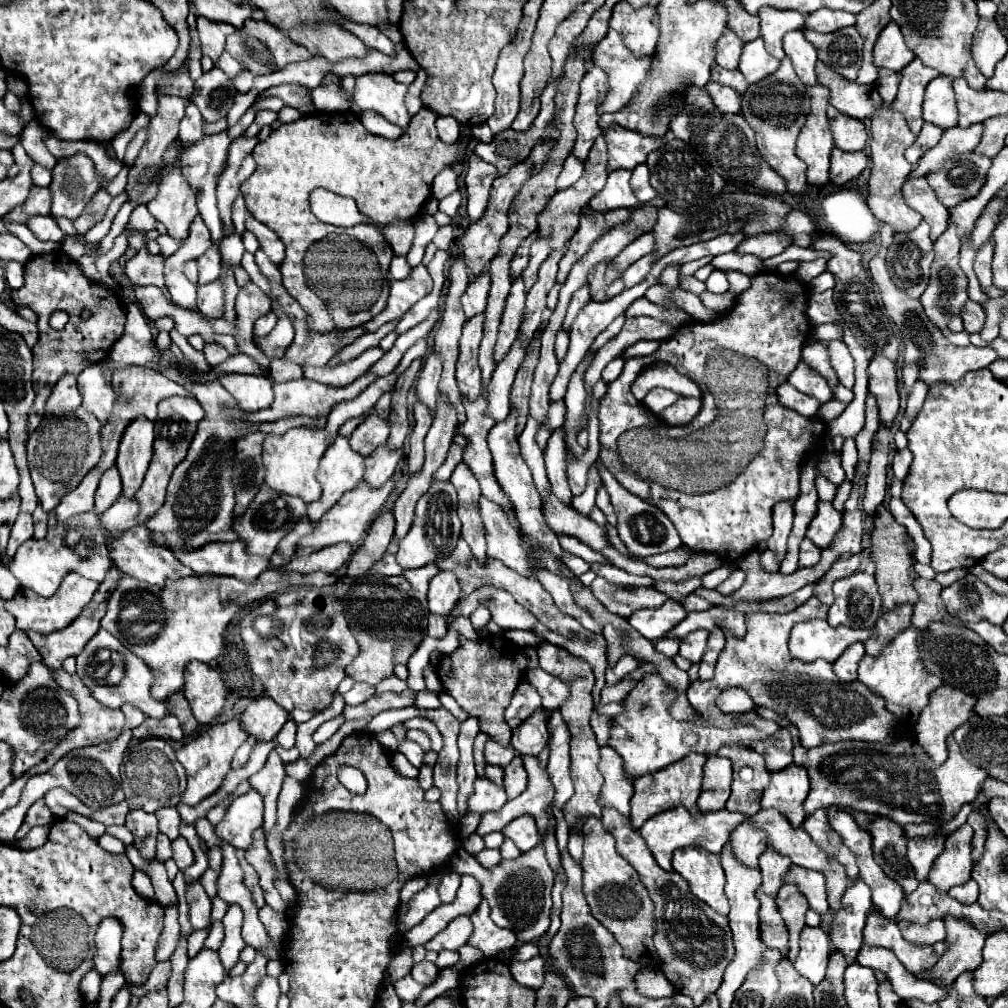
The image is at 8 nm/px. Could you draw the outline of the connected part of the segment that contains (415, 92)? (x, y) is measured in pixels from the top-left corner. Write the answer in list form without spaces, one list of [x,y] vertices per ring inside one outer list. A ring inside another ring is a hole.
[[[419,68],[419,70],[417,70],[417,78],[415,78],[415,82],[409,86],[409,90],[407,90],[407,94],[405,94],[405,106],[407,106],[407,110],[409,110],[411,116],[417,114],[417,112],[423,108],[419,94],[421,94],[421,90],[423,90],[425,80],[427,80],[427,74]]]

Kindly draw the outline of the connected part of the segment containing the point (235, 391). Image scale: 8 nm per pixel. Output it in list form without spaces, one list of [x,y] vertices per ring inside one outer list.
[[[221,374],[221,386],[235,398],[235,402],[247,410],[257,412],[273,402],[273,384],[263,376],[243,376],[243,374]]]

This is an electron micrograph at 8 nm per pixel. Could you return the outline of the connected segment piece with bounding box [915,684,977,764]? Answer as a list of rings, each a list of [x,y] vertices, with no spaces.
[[[947,684],[939,686],[937,690],[931,692],[931,700],[929,704],[925,706],[925,710],[919,714],[919,720],[915,724],[915,738],[921,742],[923,750],[933,758],[935,764],[943,764],[947,760],[947,736],[955,732],[955,728],[959,728],[963,722],[969,720],[971,716],[971,710],[975,708],[977,704],[977,698],[965,694],[963,690],[959,688],[951,688]]]

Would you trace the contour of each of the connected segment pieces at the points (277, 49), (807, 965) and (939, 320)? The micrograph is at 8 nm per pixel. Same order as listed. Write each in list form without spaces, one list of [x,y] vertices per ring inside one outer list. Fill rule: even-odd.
[[[249,18],[249,22],[245,22],[245,26],[241,26],[237,30],[239,32],[231,40],[227,40],[225,50],[229,48],[233,58],[237,58],[241,62],[241,66],[245,66],[253,74],[271,74],[275,70],[281,70],[289,62],[307,60],[311,56],[305,48],[293,44],[291,38],[283,30],[277,30],[275,26],[271,26],[265,20],[251,20]]]
[[[805,926],[805,930],[801,932],[797,962],[793,964],[797,972],[801,972],[805,978],[809,978],[817,986],[825,978],[829,954],[831,954],[831,944],[829,944],[827,932],[823,928]]]
[[[949,222],[949,228],[937,238],[937,242],[933,246],[935,258],[933,258],[933,264],[931,264],[931,278],[929,278],[929,286],[927,286],[925,294],[921,296],[921,304],[925,308],[927,318],[931,322],[939,324],[941,328],[945,324],[943,312],[959,314],[961,306],[969,300],[969,296],[967,296],[967,278],[965,278],[965,272],[959,268],[959,250],[961,250],[961,240],[957,236],[957,230],[955,230],[953,222]]]

